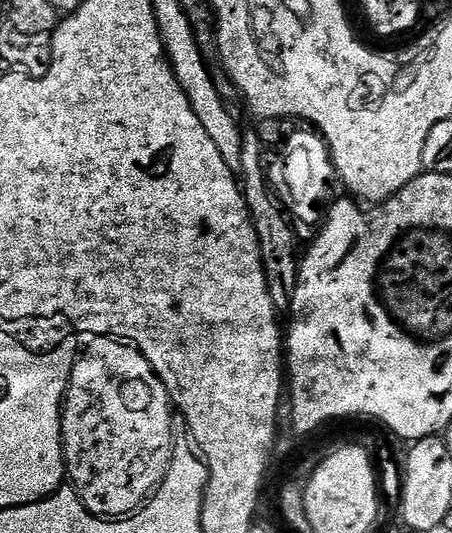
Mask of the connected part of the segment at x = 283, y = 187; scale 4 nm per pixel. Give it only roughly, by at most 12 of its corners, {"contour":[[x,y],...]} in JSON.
{"contour":[[319,137],[284,142],[266,166],[297,223],[325,217],[338,182]]}

